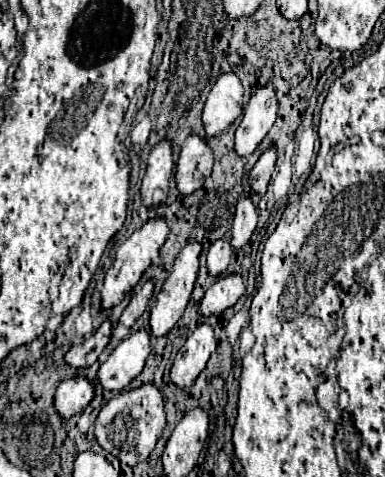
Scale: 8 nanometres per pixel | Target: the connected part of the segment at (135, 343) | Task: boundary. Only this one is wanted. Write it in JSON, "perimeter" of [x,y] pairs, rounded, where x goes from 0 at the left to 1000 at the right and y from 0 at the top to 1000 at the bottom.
{"perimeter":[[[364,690],[338,698],[260,765],[255,795],[281,820],[317,820],[338,799],[364,786],[390,744],[390,698]]]}

